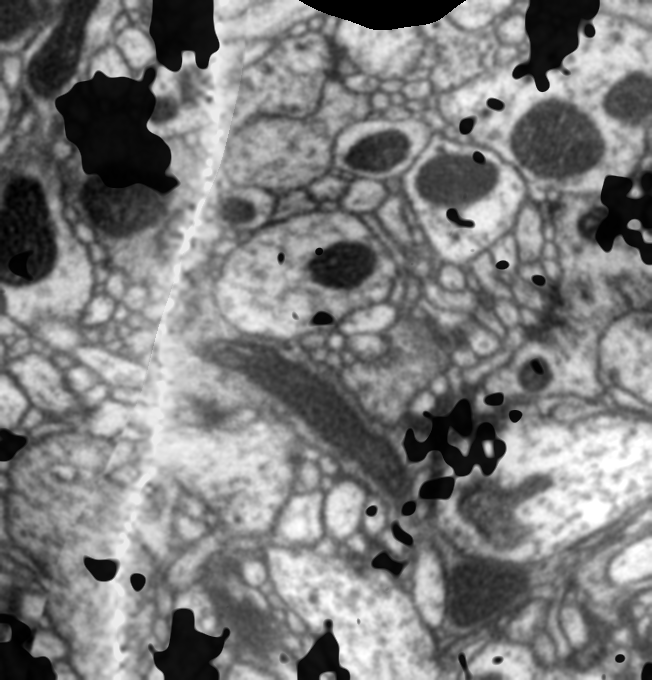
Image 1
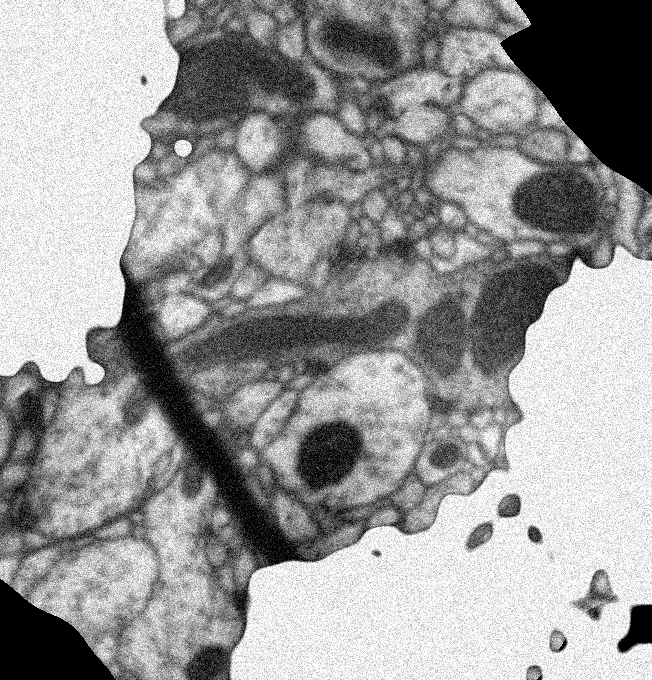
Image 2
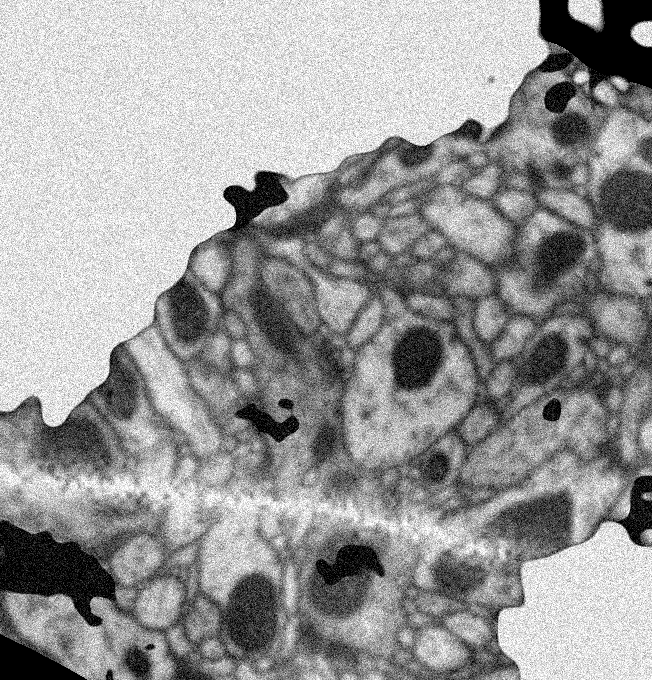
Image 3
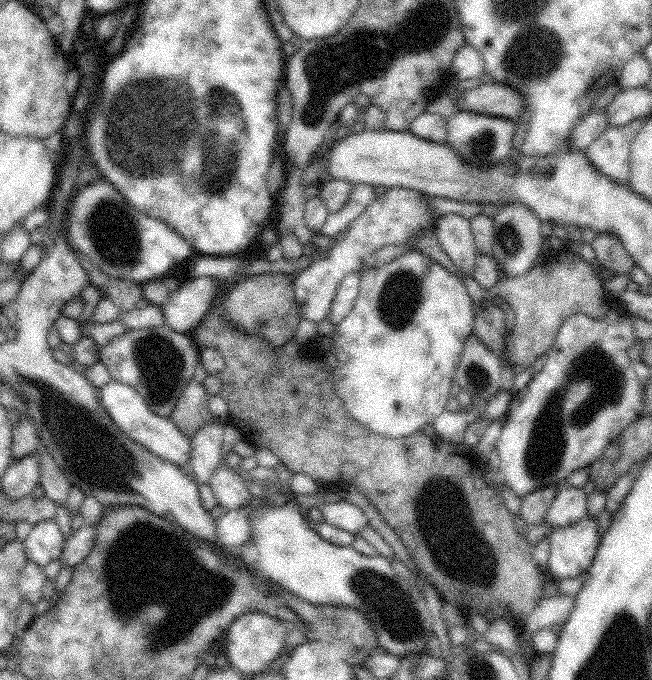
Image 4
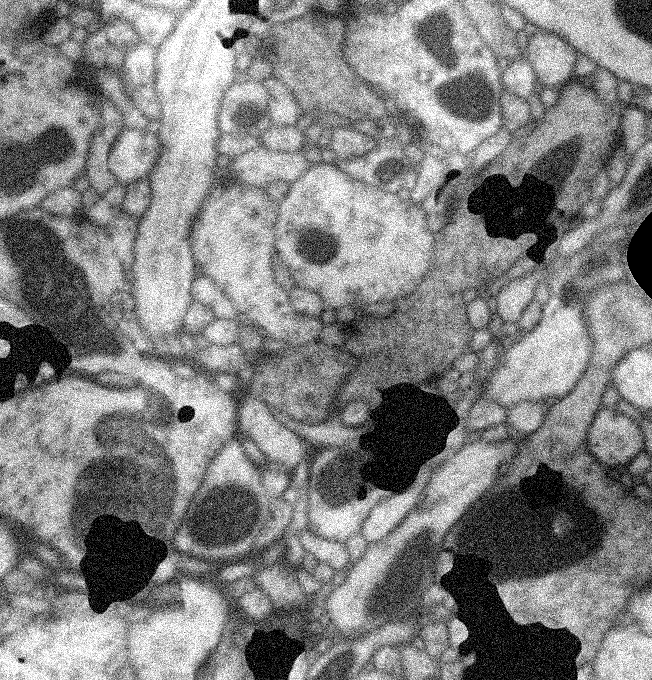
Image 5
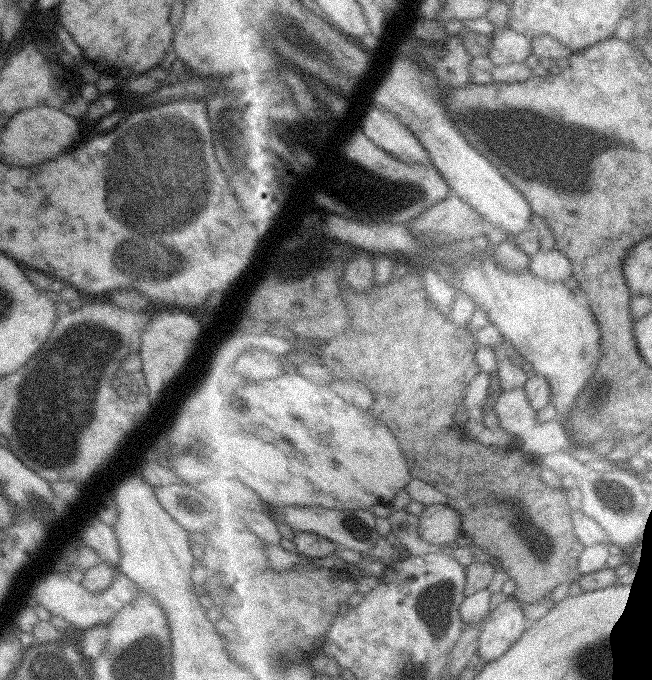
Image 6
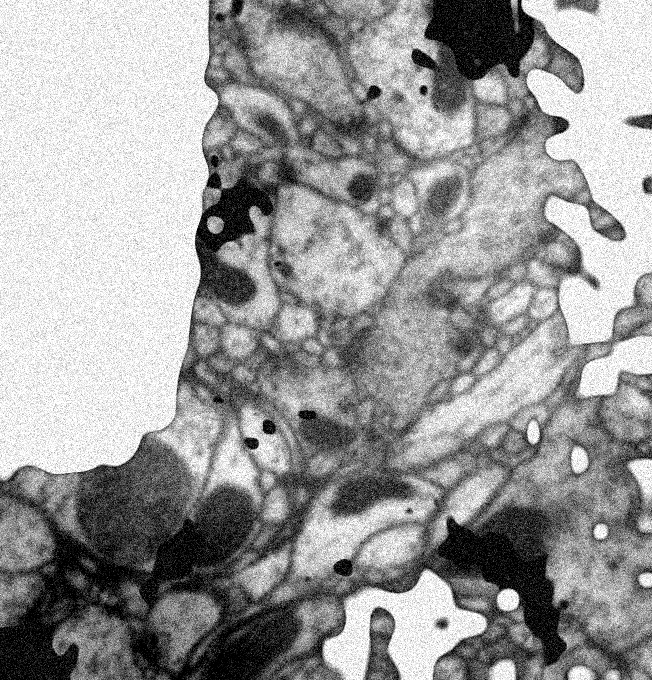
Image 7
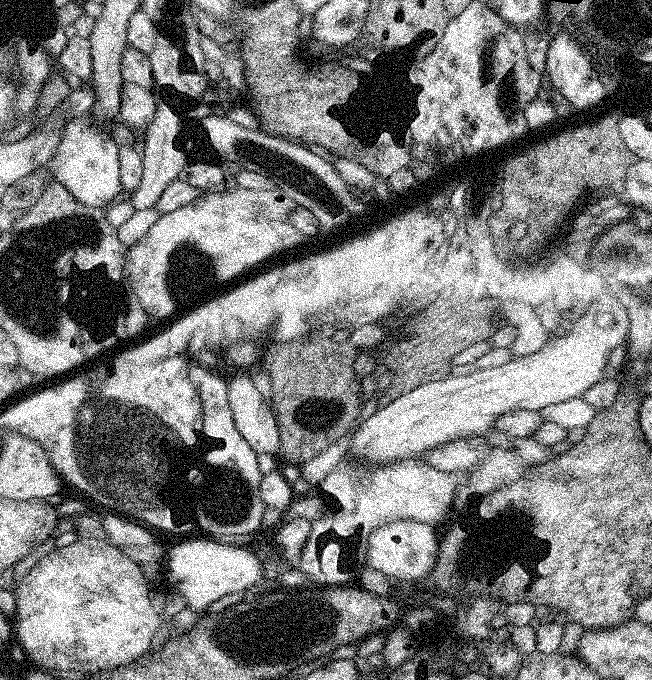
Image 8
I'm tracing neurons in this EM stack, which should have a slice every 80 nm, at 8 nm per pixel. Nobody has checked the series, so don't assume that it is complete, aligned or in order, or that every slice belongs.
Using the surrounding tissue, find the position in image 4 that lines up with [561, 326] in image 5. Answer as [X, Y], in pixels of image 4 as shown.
[326, 566]

